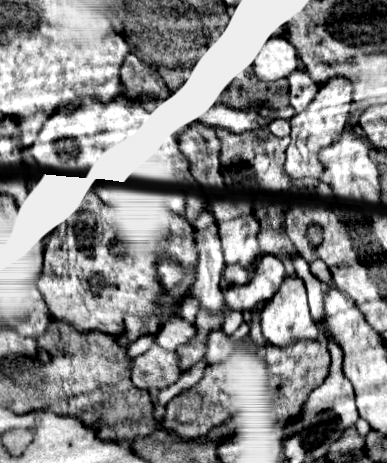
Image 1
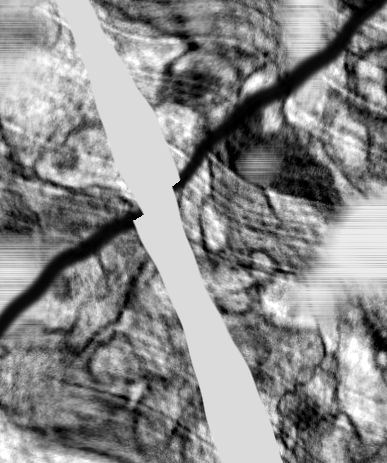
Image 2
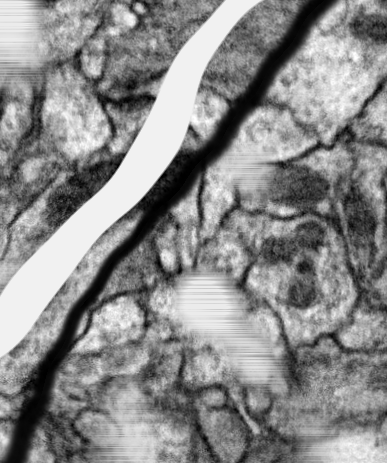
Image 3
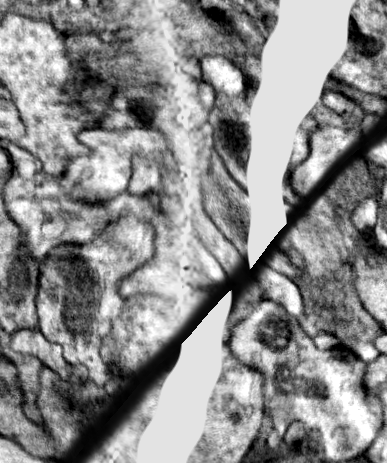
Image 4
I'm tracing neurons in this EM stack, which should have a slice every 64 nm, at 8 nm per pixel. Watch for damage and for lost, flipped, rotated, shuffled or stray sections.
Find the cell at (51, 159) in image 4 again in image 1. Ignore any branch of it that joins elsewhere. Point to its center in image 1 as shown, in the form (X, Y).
(42, 44)

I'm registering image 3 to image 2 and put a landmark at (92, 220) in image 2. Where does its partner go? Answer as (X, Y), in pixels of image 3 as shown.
(275, 195)

